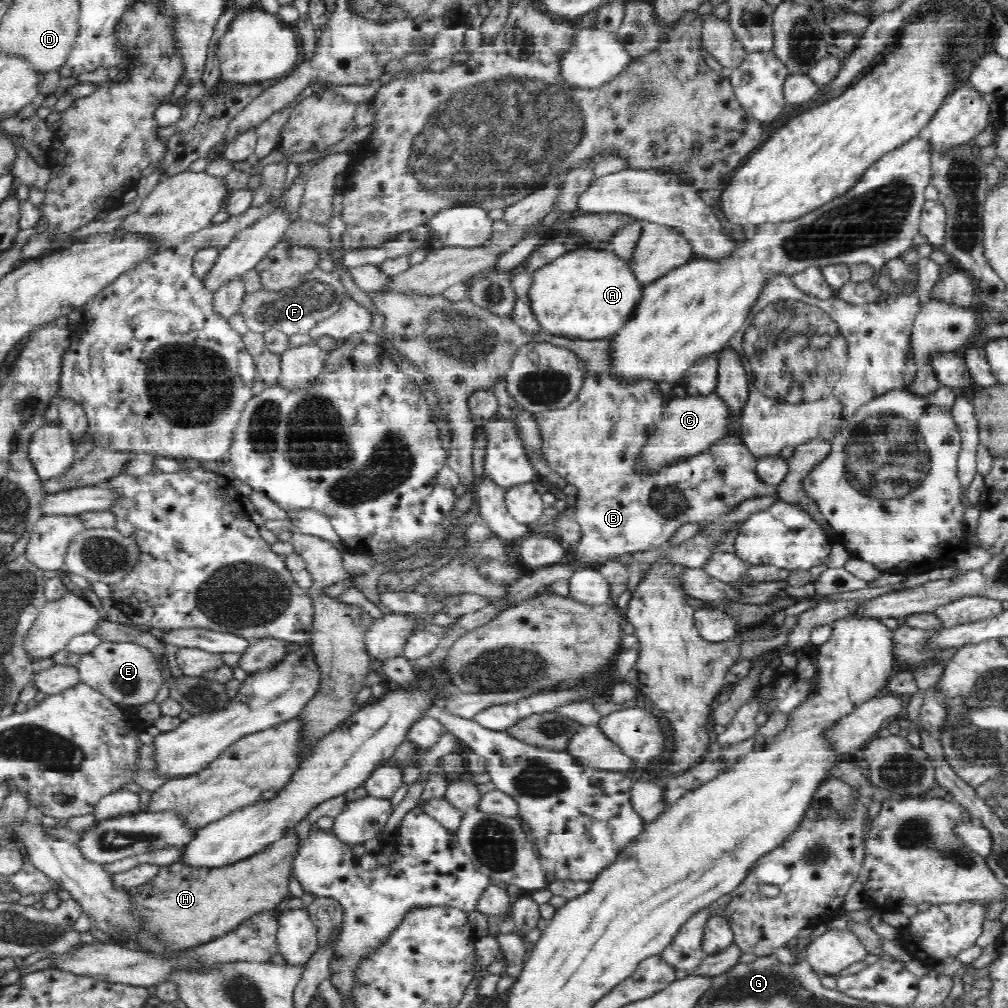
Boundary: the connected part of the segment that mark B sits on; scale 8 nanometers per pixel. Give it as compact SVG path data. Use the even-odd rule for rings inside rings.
M595 375L584 377L582 386L580 386L580 392L578 392L576 400L572 404L560 410L544 411L534 416L538 428L538 435L540 435L541 454L543 454L547 464L552 468L554 474L558 474L560 478L566 480L567 484L572 484L572 486L576 486L578 489L576 497L578 498L579 508L574 519L582 528L582 531L584 531L584 536L582 536L580 544L571 550L573 554L570 557L570 570L573 570L573 574L578 574L580 570L599 571L608 562L622 563L624 558L634 556L634 554L654 552L654 550L664 547L668 540L684 524L698 523L702 530L712 519L728 513L728 510L734 510L741 502L747 501L748 499L771 497L780 500L778 498L777 487L766 486L764 483L758 481L756 471L754 471L757 460L748 453L746 445L738 445L736 441L725 440L725 438L719 440L714 448L702 456L692 457L691 460L684 461L682 464L672 465L671 468L664 469L659 476L638 477L637 474L636 476L632 476L632 462L634 462L640 450L644 448L645 442L648 442L648 437L653 430L652 418L658 418L660 410L662 410L662 398L658 396L658 402L656 402L656 396L652 396L652 384L638 384L634 388L626 389L620 388L620 385L613 384L612 380L609 380L609 376L600 377Z

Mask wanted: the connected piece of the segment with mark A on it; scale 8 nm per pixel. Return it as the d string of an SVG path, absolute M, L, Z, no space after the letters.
M580 247L567 251L538 269L532 268L530 272L533 273L533 283L526 297L536 320L545 332L567 339L608 339L631 318L643 289L636 283L632 271L626 267L625 260L612 249Z

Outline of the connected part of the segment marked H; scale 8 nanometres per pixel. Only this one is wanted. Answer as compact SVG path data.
M293 827L268 848L224 869L188 869L180 862L160 867L150 882L130 890L131 898L139 914L146 915L172 945L194 947L215 941L256 916L273 914L284 898L291 898L295 858L303 840Z

